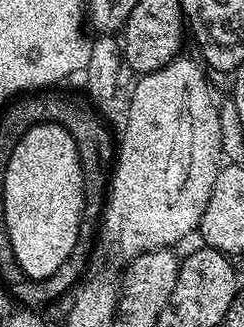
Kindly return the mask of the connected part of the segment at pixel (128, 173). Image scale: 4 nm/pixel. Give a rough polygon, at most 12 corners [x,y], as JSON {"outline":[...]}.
{"outline":[[198,60],[142,74],[101,218],[123,259],[194,234],[225,161]]}

